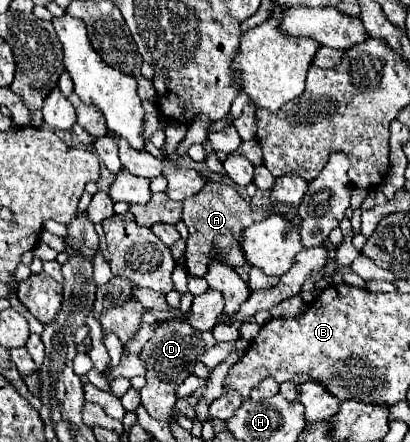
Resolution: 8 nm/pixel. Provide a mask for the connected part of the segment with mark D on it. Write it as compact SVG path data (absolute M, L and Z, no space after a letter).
M165 320L165 322L155 322L153 326L155 326L155 334L141 352L141 358L145 358L145 364L147 364L147 374L145 374L147 384L141 388L141 404L147 408L149 416L169 426L171 424L169 414L177 402L177 388L181 380L187 378L189 362L193 362L195 356L203 354L205 348L211 348L217 342L211 332L193 330L183 320Z

